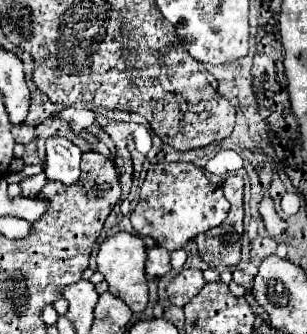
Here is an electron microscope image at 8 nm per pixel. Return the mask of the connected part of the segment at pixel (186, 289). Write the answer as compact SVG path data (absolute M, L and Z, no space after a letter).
M183 269L169 285L167 285L167 295L171 305L183 307L187 301L191 301L201 287L205 285L203 271L201 269Z

